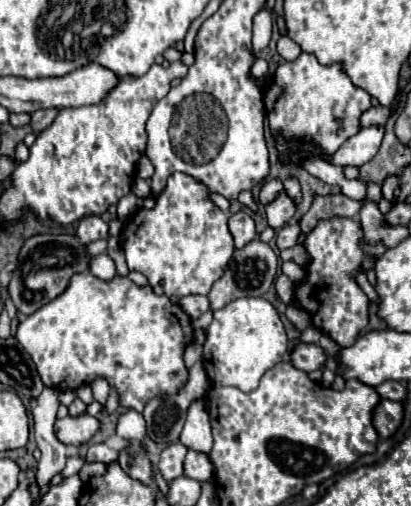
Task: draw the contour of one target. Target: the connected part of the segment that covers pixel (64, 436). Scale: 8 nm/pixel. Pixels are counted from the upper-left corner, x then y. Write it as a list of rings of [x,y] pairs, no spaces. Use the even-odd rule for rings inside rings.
[[[84,413],[82,417],[66,415],[64,419],[56,419],[54,429],[62,443],[82,445],[82,443],[88,443],[92,435],[100,429],[100,421],[88,413]]]

